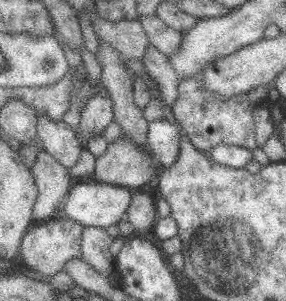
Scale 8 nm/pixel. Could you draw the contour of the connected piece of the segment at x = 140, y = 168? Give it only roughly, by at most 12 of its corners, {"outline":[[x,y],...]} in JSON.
{"outline":[[129,136],[95,158],[99,183],[139,188],[151,181],[154,157]]}

